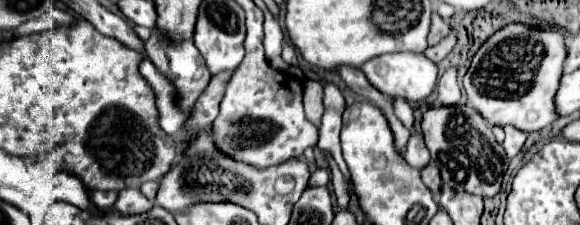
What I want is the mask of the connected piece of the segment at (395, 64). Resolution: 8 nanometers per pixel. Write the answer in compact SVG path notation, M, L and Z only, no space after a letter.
M388 53L366 61L362 67L366 79L384 95L400 95L410 103L420 103L430 97L436 87L438 67L424 53Z

